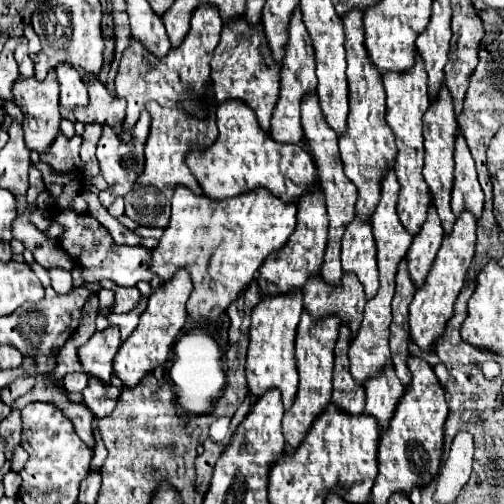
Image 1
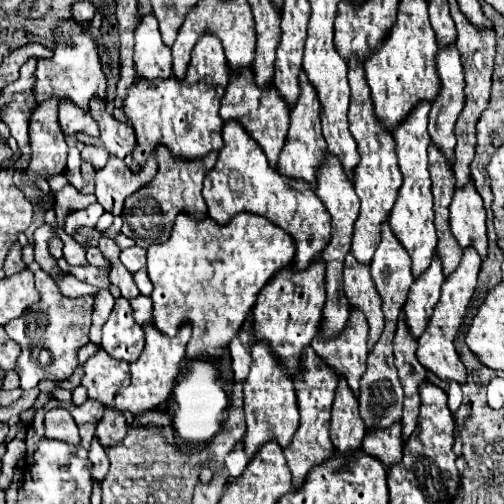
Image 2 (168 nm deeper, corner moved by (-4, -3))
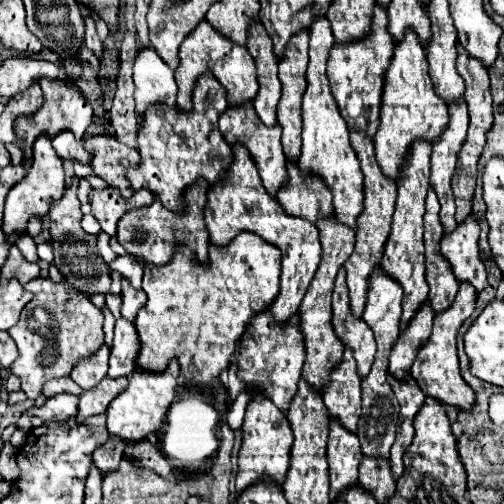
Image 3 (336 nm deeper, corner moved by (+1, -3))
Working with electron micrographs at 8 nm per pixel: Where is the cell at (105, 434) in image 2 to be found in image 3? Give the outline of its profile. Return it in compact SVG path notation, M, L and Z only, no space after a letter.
M109 436L107 444L101 444L99 448L95 448L93 452L93 462L95 466L107 474L111 470L117 470L121 458L123 458L123 450L125 450L125 444L123 440L115 440L115 436Z

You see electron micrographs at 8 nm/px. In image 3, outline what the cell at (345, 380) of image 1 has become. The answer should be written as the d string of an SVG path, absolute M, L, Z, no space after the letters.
M333 418L329 420L327 460L331 474L331 500L339 496L347 486L357 482L357 468L361 460L359 440L353 432L347 432Z

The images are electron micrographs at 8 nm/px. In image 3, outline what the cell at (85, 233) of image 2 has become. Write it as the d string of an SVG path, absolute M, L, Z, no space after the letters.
M75 178L77 182L73 182L67 190L65 190L65 196L61 200L57 200L53 206L51 206L51 212L49 212L49 218L51 218L51 238L53 238L53 250L55 250L55 266L59 268L59 272L71 282L71 286L75 286L77 290L81 292L87 292L87 294L95 294L95 292L109 292L109 286L111 286L111 278L109 278L109 266L103 262L103 258L99 256L99 250L97 250L97 236L95 234L87 234L83 228L81 228L81 210L79 210L79 198L77 198L77 184L79 184L79 178Z

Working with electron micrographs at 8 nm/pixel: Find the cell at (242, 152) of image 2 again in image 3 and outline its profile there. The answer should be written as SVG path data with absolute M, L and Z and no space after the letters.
M233 144L233 162L227 166L227 172L221 180L217 180L207 190L205 202L205 224L209 230L209 238L215 244L227 244L241 230L253 232L263 240L275 244L283 252L283 268L281 268L281 290L275 302L271 304L271 312L275 320L283 322L299 310L299 304L311 284L321 256L319 232L317 226L305 218L295 218L283 210L283 206L263 188L257 168L251 160L251 154L243 148L243 144Z

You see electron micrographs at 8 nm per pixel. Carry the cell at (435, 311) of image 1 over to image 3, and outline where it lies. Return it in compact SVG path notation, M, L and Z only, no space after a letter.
M459 284L459 292L457 292L455 300L451 302L451 306L447 310L443 310L435 316L431 338L419 350L419 354L411 366L411 376L417 380L417 384L425 392L425 396L431 396L439 402L451 404L455 408L463 408L463 410L469 410L473 406L475 392L471 390L471 386L467 386L467 382L459 374L459 358L457 358L455 342L457 342L459 326L475 310L475 296L477 294L475 294L475 288L471 288L471 284Z

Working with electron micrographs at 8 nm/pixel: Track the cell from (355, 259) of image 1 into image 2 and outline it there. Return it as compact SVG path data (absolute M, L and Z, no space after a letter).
M352 252L346 256L344 266L344 294L348 298L348 306L364 312L368 322L368 352L380 338L384 330L384 316L380 312L380 298L372 288L372 278L366 264L360 264Z

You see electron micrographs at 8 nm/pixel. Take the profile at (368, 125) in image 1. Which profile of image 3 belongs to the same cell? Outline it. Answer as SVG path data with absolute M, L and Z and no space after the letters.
M353 132L351 136L351 146L357 152L365 182L363 182L363 212L357 220L357 242L355 242L355 250L349 256L349 260L345 262L345 270L347 270L347 286L349 286L349 296L351 296L351 308L355 312L355 316L363 314L363 306L365 306L365 294L367 294L367 276L369 272L375 268L375 264L381 260L383 256L383 244L389 236L391 230L391 216L395 210L395 198L397 198L397 184L385 176L375 160L375 150L373 150L373 142L363 134L363 132Z

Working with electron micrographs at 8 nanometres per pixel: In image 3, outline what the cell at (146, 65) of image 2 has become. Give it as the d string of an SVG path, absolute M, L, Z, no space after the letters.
M141 48L135 56L133 64L133 82L135 82L135 102L137 102L137 114L143 116L145 108L151 102L165 102L165 104L175 104L175 94L177 94L177 84L173 78L173 70L161 60L161 56L153 48Z

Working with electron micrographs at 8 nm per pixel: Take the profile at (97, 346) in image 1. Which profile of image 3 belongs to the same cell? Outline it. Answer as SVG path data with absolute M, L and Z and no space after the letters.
M105 376L95 388L83 390L79 396L79 412L77 420L85 422L93 414L101 414L107 410L109 402L127 388L127 378L109 378Z

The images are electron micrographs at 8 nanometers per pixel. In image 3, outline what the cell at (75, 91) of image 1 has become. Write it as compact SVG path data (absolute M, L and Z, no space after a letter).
M59 132L59 136L53 138L53 148L61 158L71 158L71 160L81 160L81 162L91 160L91 152L85 150L83 140L75 140L71 132Z

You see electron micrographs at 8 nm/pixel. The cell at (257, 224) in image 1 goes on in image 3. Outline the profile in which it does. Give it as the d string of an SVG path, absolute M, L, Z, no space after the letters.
M239 232L239 236L235 236L235 240L231 240L225 246L217 246L217 244L209 244L209 258L207 262L199 262L197 256L191 252L191 248L187 248L185 244L175 244L173 248L173 260L163 264L163 266L155 266L155 264L145 264L145 274L143 274L143 290L147 294L147 304L139 310L137 318L135 318L135 328L137 334L141 338L141 352L137 358L137 366L139 368L147 368L147 360L169 360L173 356L179 358L179 366L181 366L181 378L185 384L195 384L195 386L207 386L213 382L213 378L217 378L229 364L231 364L231 354L235 352L237 340L241 338L249 318L255 312L261 312L263 308L269 308L271 302L275 300L277 292L279 292L279 274L281 274L281 252L279 248L275 248L275 244L267 244L267 240L255 236L253 232Z

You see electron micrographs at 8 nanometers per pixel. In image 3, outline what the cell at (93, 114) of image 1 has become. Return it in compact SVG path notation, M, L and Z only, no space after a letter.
M89 134L85 136L85 146L93 152L91 168L97 176L101 176L107 184L121 184L119 178L125 176L127 164L139 162L139 152L131 146L123 146L115 136L107 134Z

